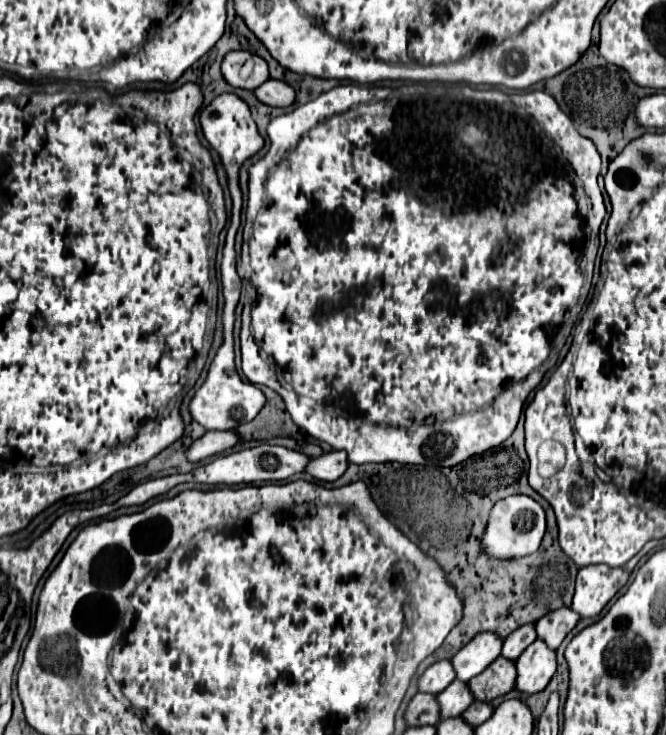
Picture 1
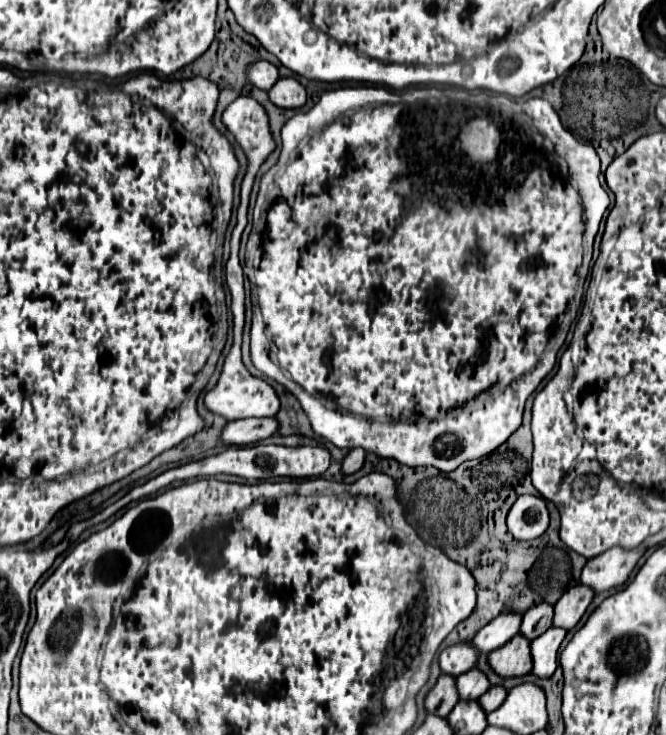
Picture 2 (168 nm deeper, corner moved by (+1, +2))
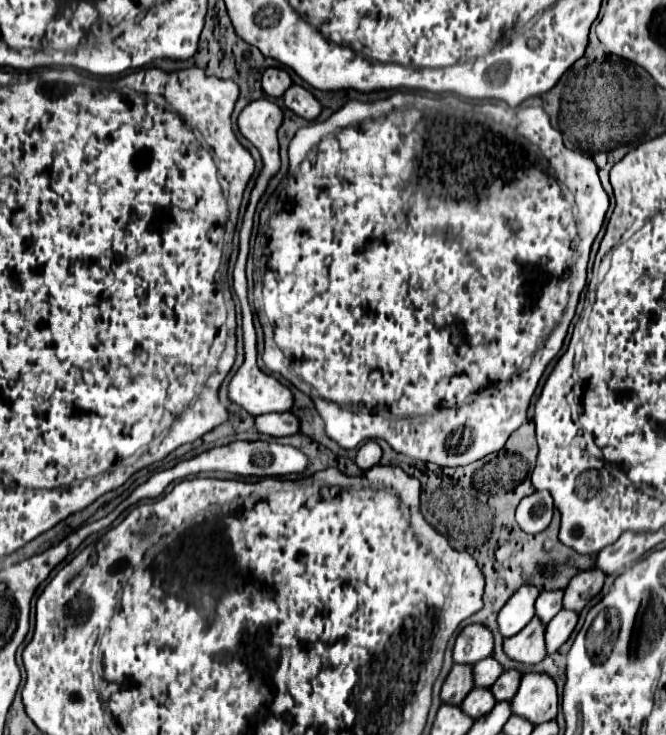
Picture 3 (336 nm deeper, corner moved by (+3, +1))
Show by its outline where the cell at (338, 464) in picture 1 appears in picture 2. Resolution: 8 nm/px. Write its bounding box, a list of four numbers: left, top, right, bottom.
[341,448,365,474]

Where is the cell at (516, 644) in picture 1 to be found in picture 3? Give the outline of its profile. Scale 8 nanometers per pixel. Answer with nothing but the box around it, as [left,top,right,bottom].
[535,589,563,623]

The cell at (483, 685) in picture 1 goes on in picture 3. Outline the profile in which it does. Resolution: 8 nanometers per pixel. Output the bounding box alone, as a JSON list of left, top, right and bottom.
[505,619,545,663]

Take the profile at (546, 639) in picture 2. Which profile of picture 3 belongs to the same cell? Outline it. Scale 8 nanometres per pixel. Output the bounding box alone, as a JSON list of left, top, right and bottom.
[545,609,577,653]

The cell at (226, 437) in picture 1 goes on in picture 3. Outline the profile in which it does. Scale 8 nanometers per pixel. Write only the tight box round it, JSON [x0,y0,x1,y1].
[255,413,299,437]

